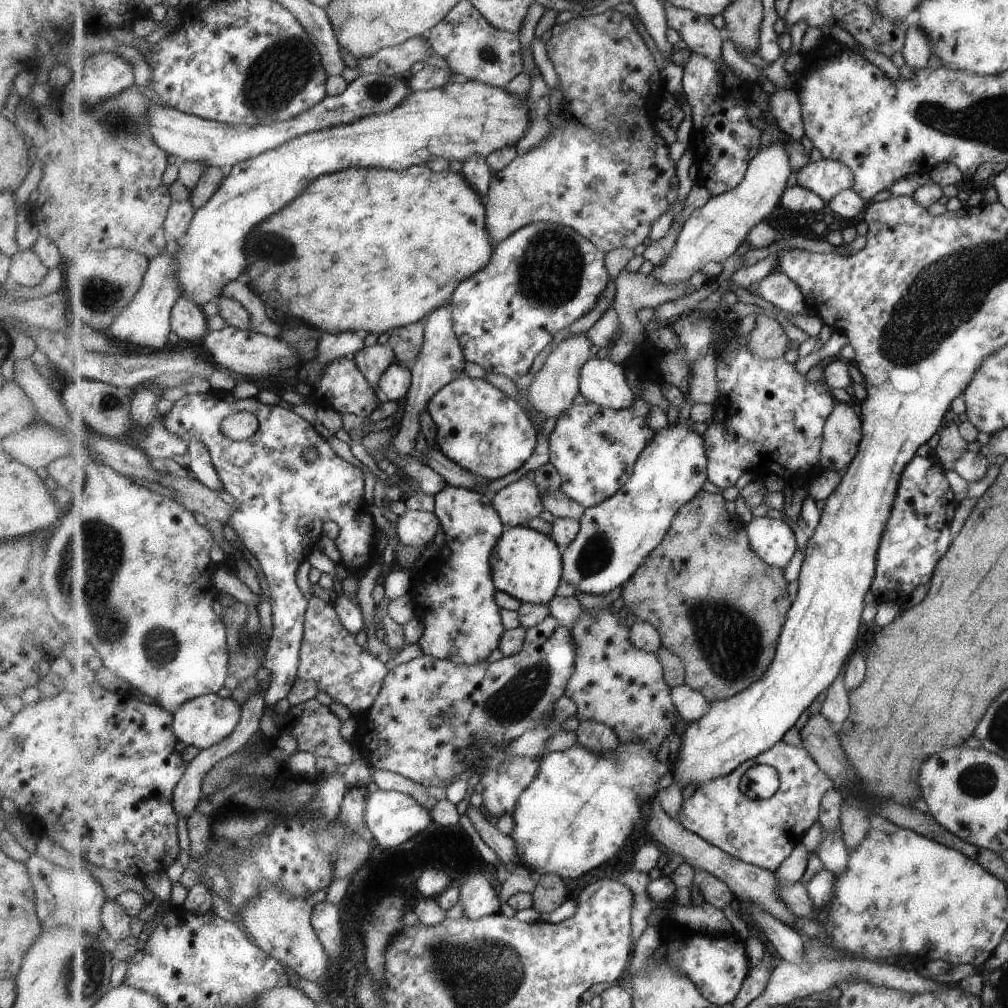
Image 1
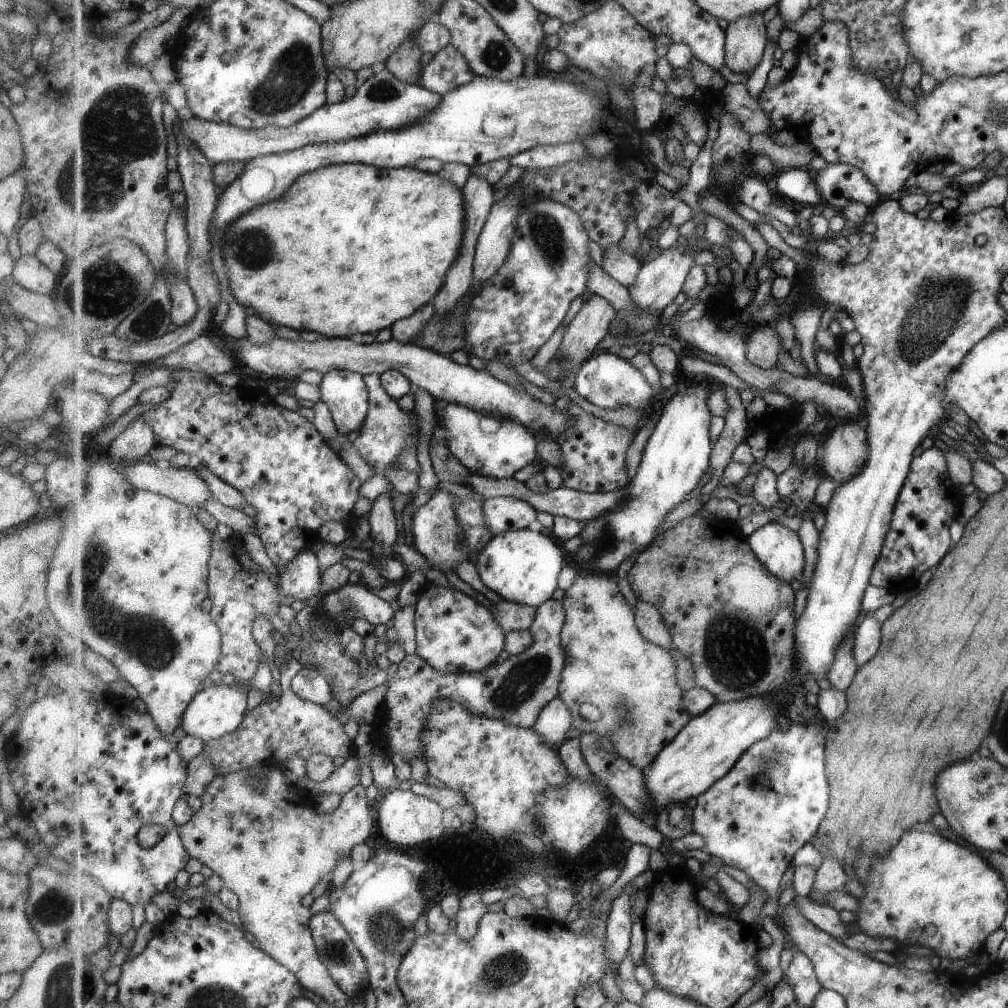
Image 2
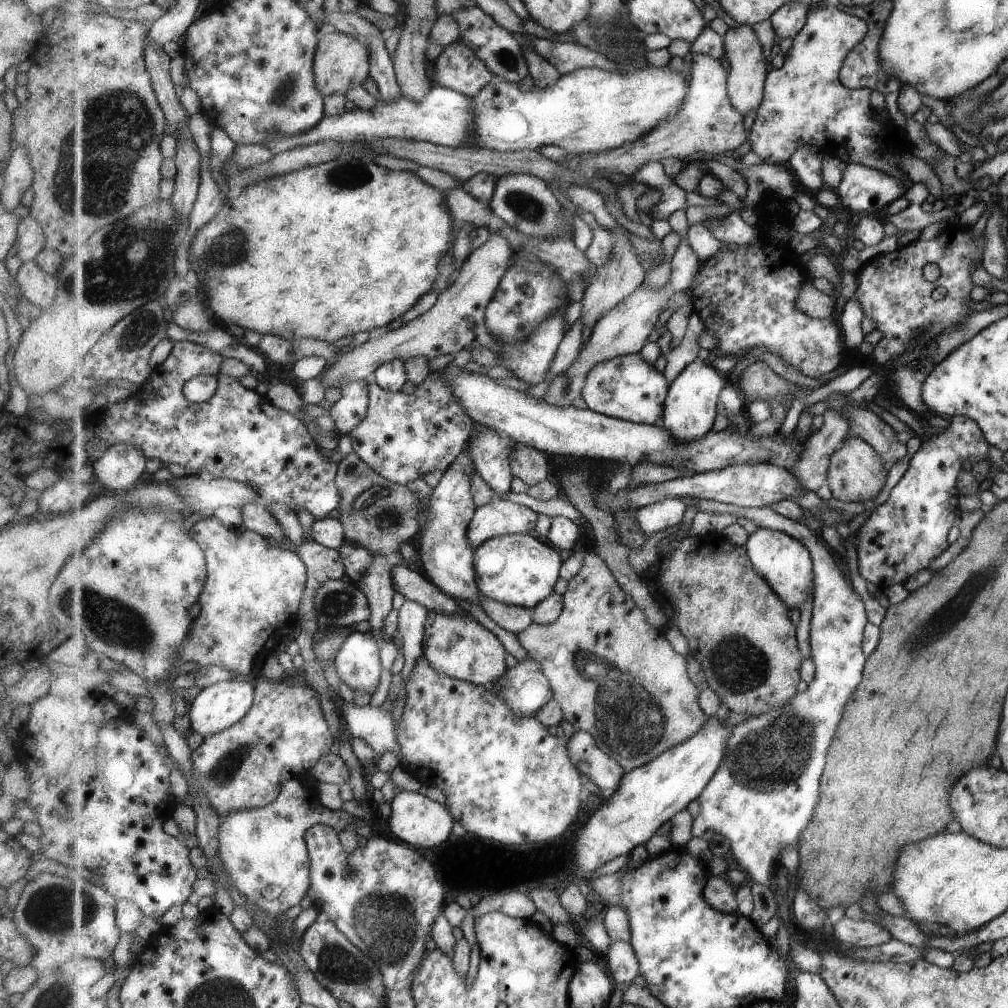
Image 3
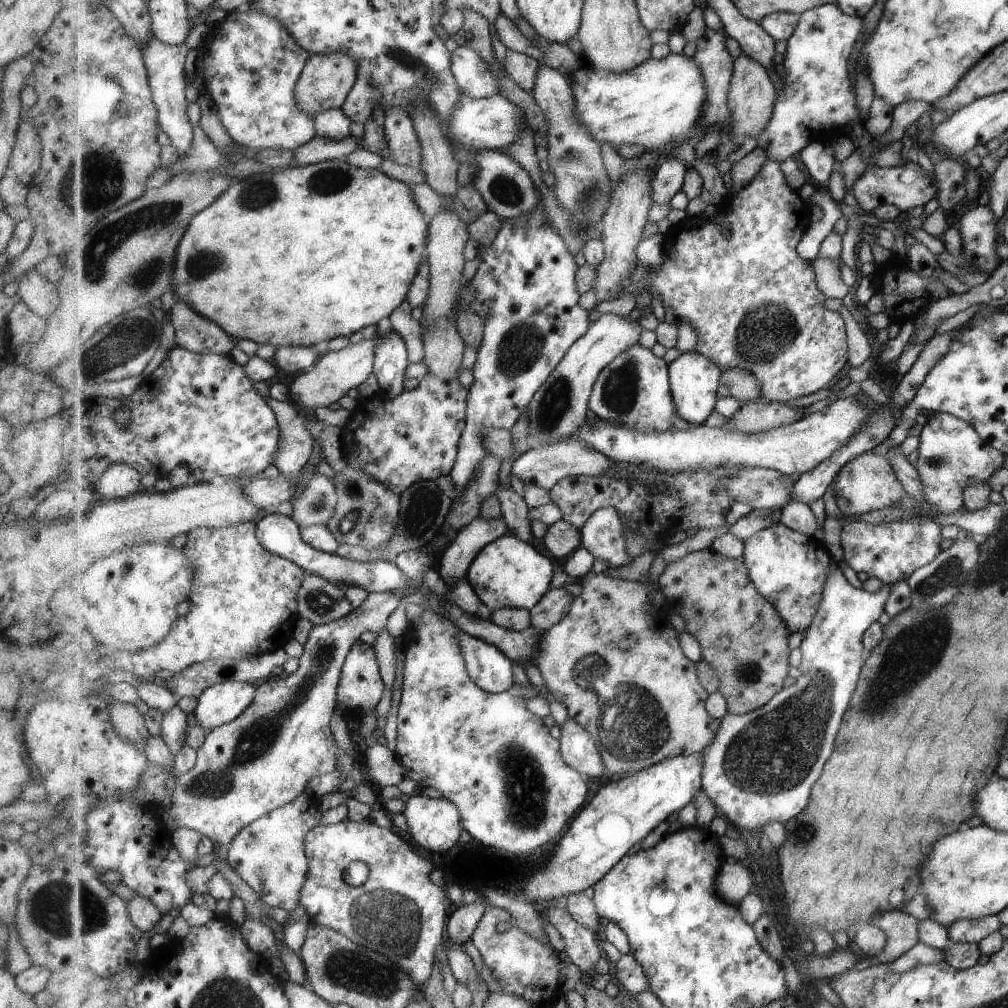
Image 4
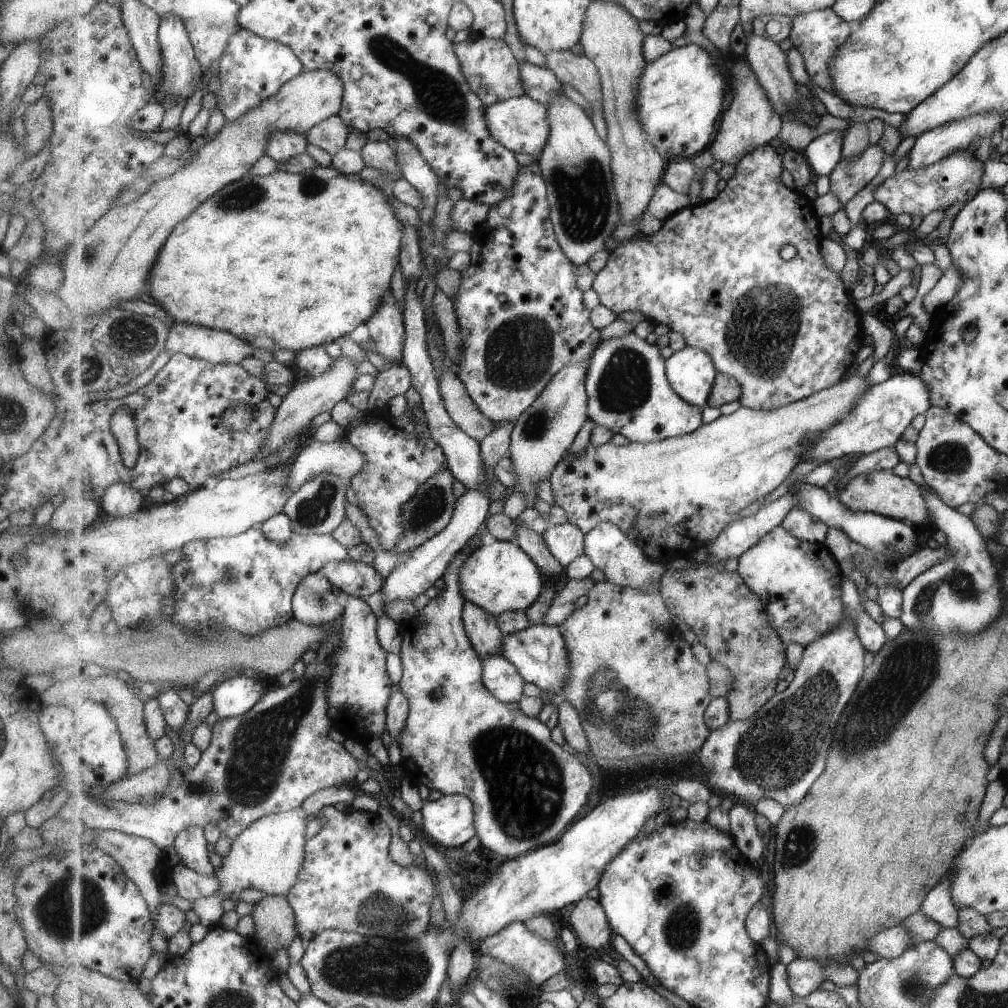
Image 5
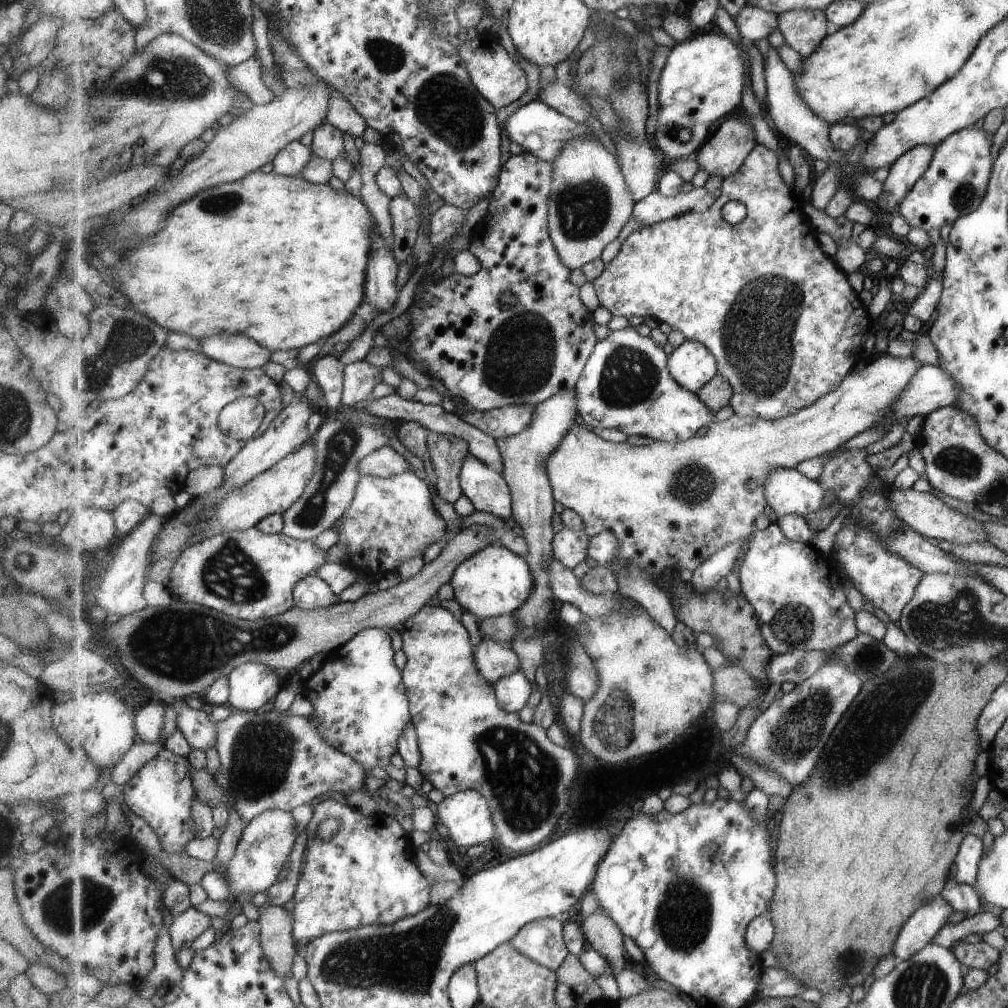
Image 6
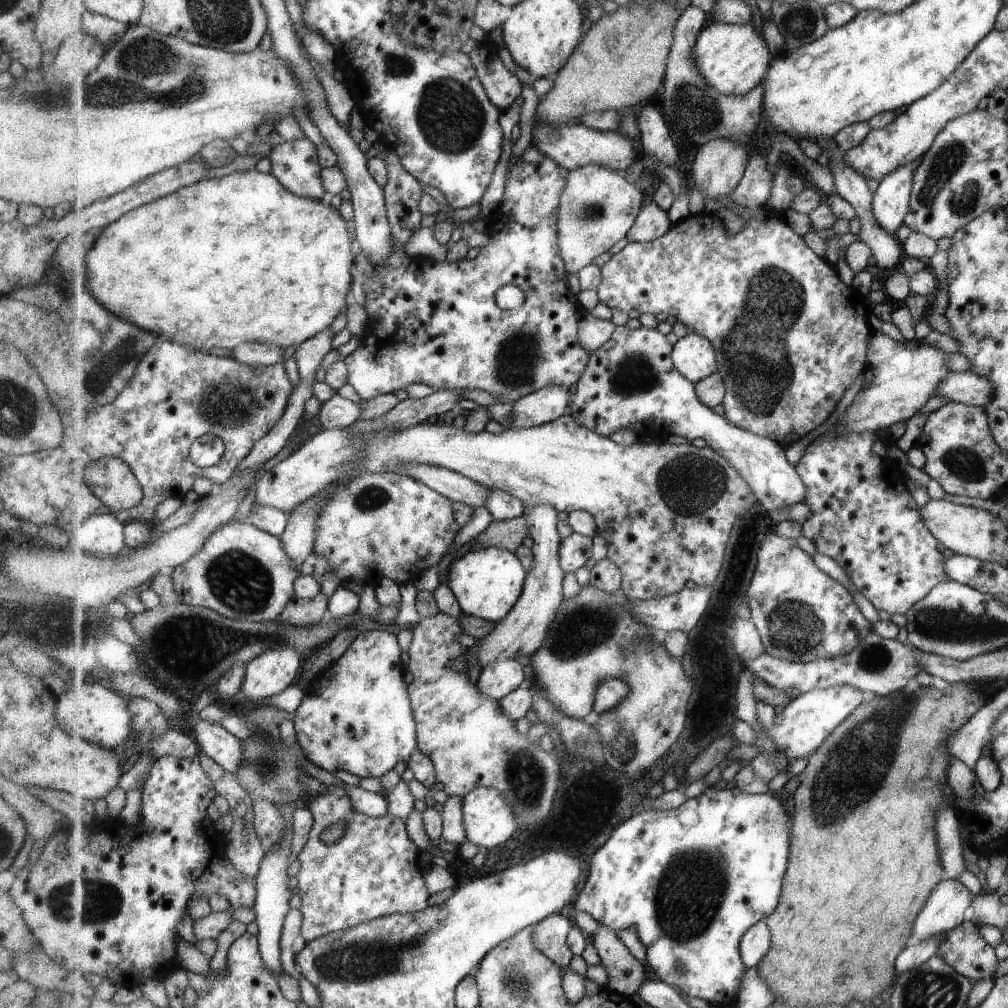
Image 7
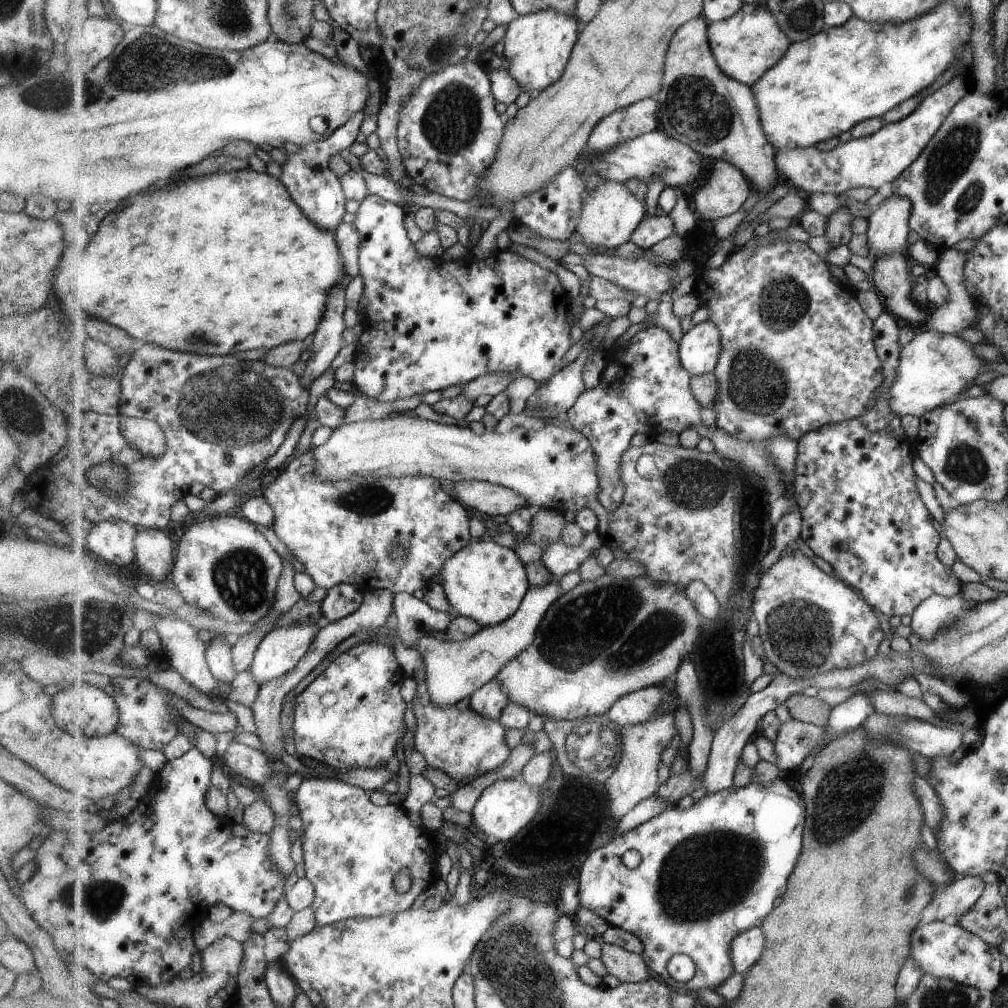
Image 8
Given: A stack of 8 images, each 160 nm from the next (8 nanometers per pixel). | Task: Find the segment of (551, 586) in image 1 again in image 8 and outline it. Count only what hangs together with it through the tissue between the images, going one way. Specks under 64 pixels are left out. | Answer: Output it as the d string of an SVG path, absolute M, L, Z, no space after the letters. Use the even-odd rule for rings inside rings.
M473 540L443 564L441 586L458 614L476 620L482 627L498 625L511 618L531 588L526 564L515 548L499 546L493 541Z

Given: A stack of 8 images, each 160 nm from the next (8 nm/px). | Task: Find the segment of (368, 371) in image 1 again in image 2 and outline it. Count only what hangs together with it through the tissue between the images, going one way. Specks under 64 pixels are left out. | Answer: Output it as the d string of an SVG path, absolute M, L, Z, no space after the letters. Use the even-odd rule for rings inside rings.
M380 374L364 375L370 390L370 409L363 424L361 436L353 443L362 458L368 462L377 474L385 474L387 468L395 468L401 455L417 452L421 442L421 420L412 408L406 410L399 406L384 387Z

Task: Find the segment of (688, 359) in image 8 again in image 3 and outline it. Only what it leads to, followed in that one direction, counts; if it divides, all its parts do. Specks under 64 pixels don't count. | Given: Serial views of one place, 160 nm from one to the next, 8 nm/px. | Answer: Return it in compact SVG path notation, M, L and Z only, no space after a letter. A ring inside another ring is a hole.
M698 358L691 362L670 384L663 426L682 441L694 441L705 436L705 433L713 430L713 422L718 414L718 400L727 382L725 375L715 370L707 359Z

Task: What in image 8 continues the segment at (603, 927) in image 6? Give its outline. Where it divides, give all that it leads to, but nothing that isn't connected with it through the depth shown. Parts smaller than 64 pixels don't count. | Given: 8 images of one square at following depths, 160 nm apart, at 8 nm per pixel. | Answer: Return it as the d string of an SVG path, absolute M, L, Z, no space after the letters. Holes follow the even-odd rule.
M604 943L602 962L607 972L615 976L621 983L636 983L651 976L649 965L643 955L629 952L620 946Z

